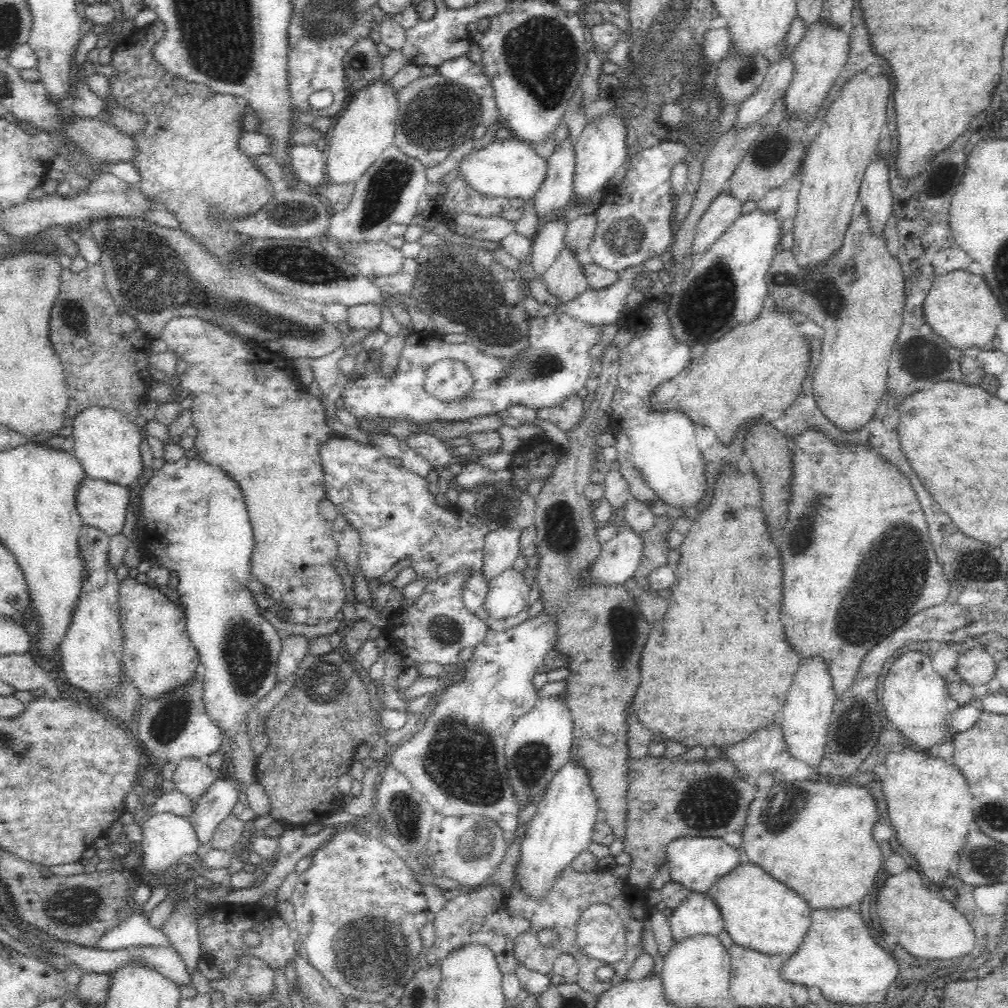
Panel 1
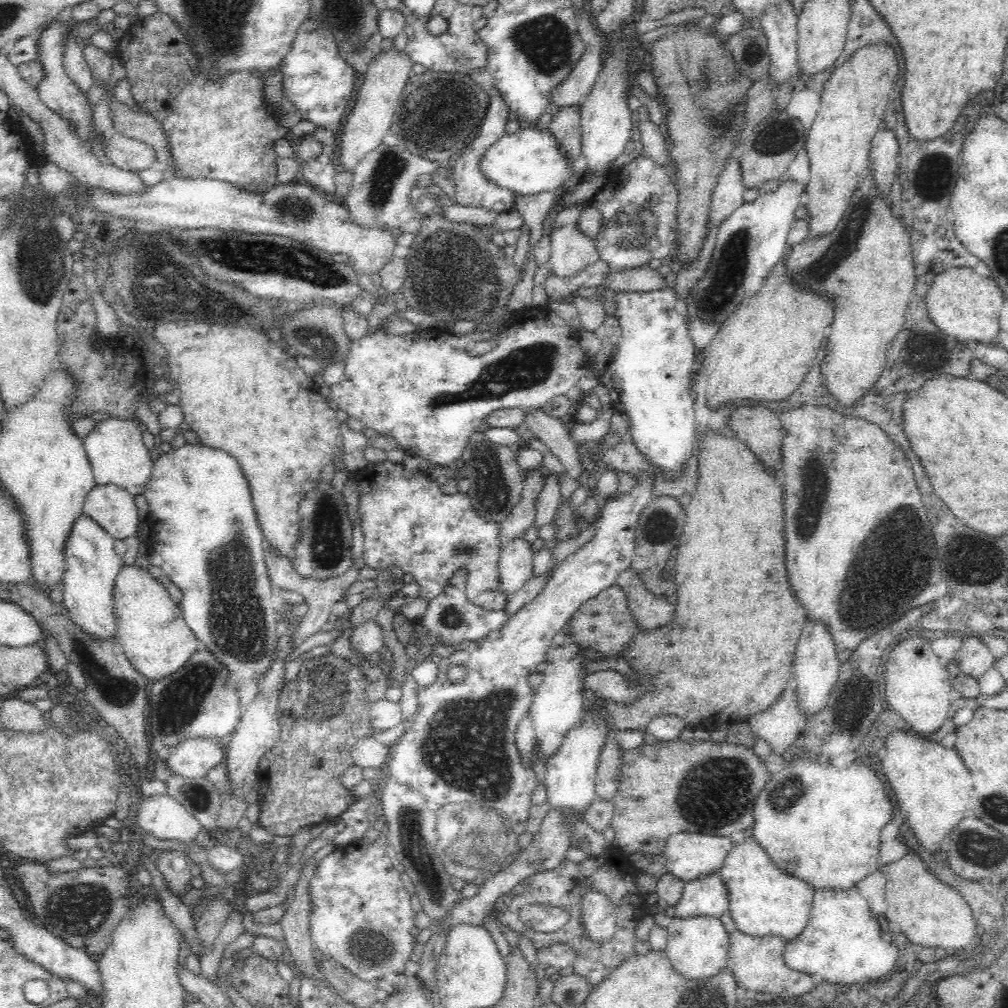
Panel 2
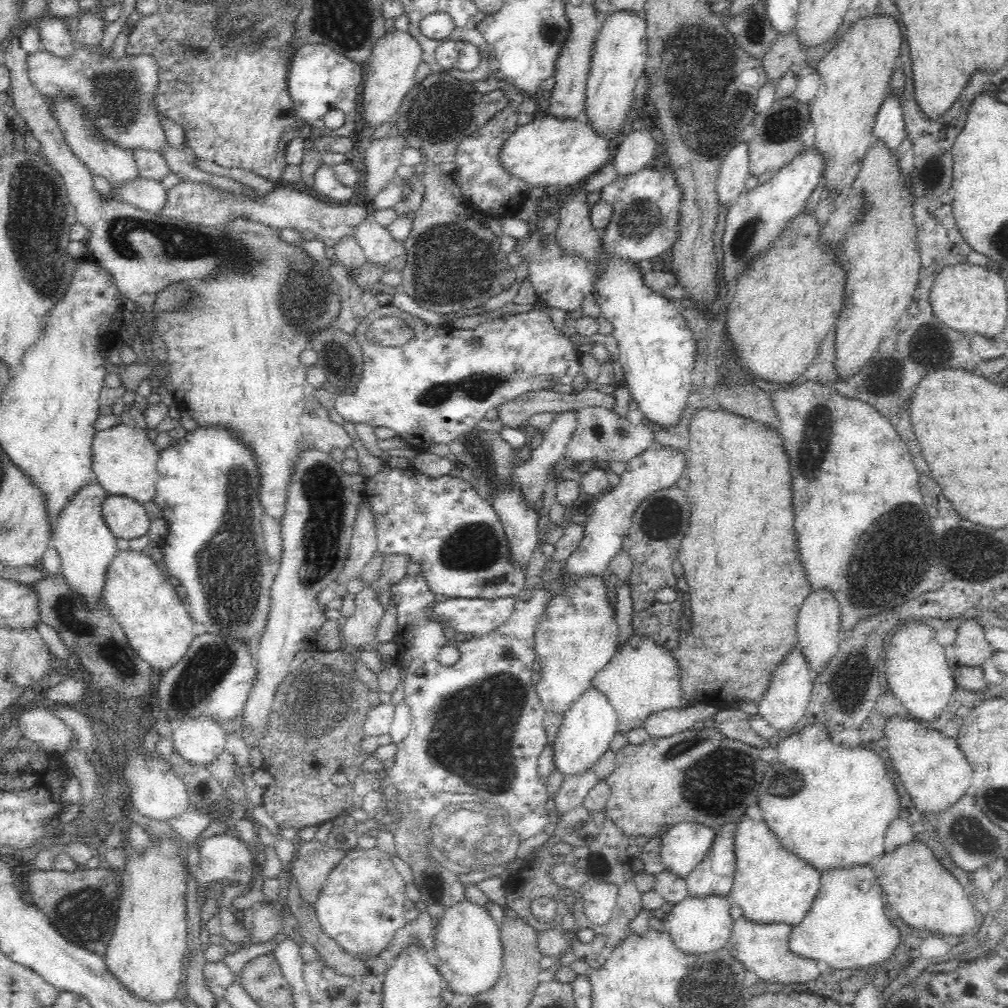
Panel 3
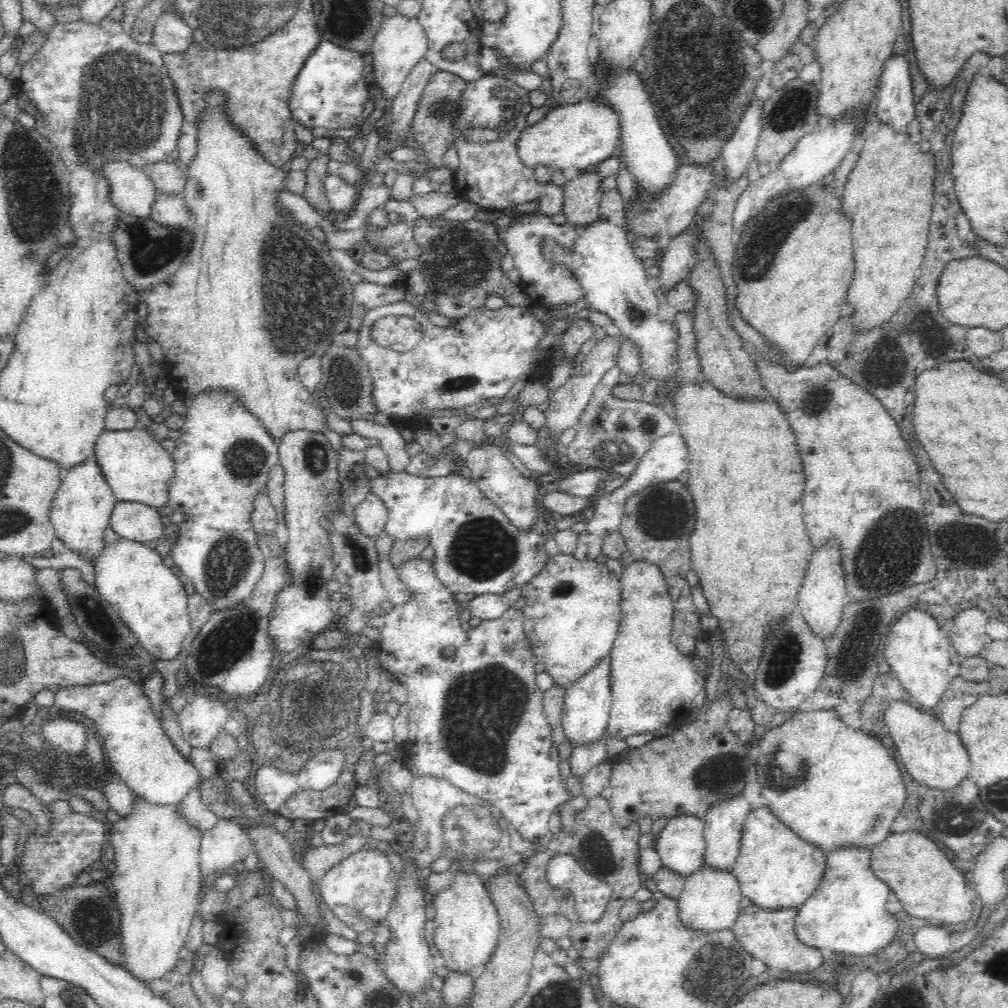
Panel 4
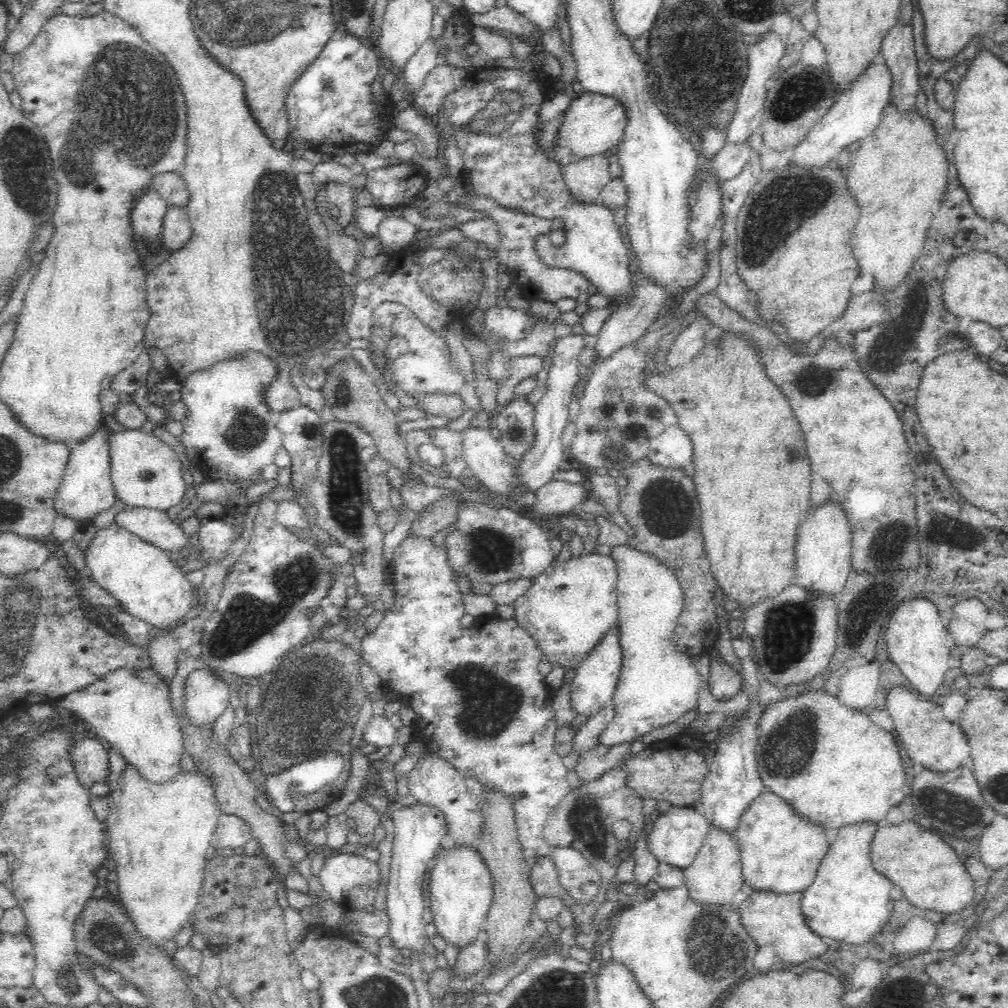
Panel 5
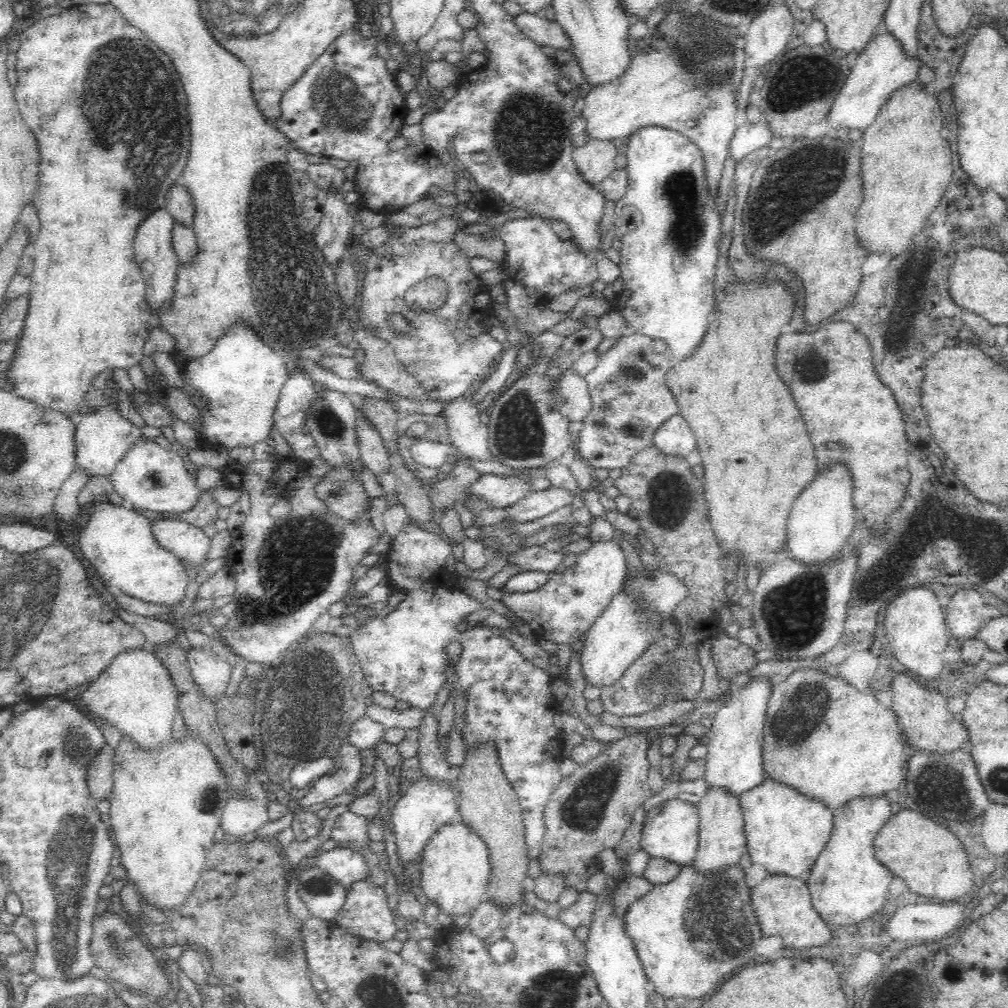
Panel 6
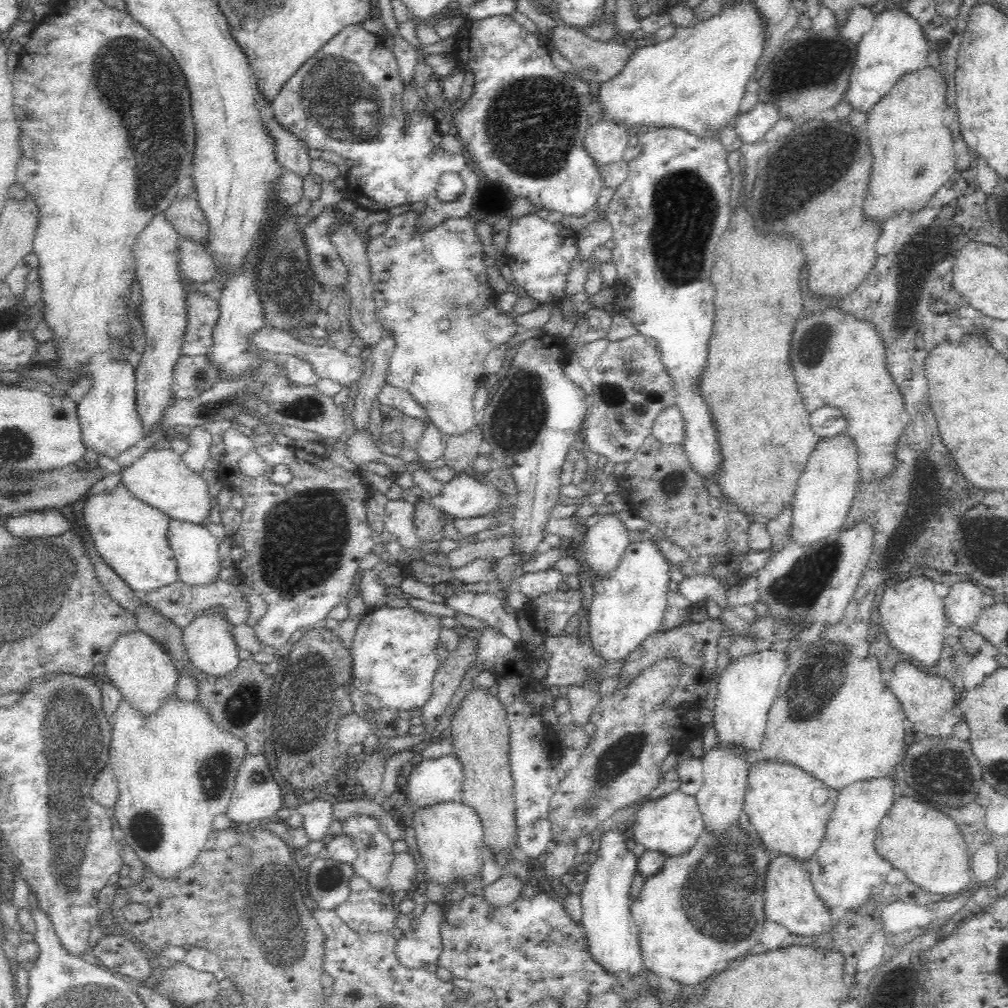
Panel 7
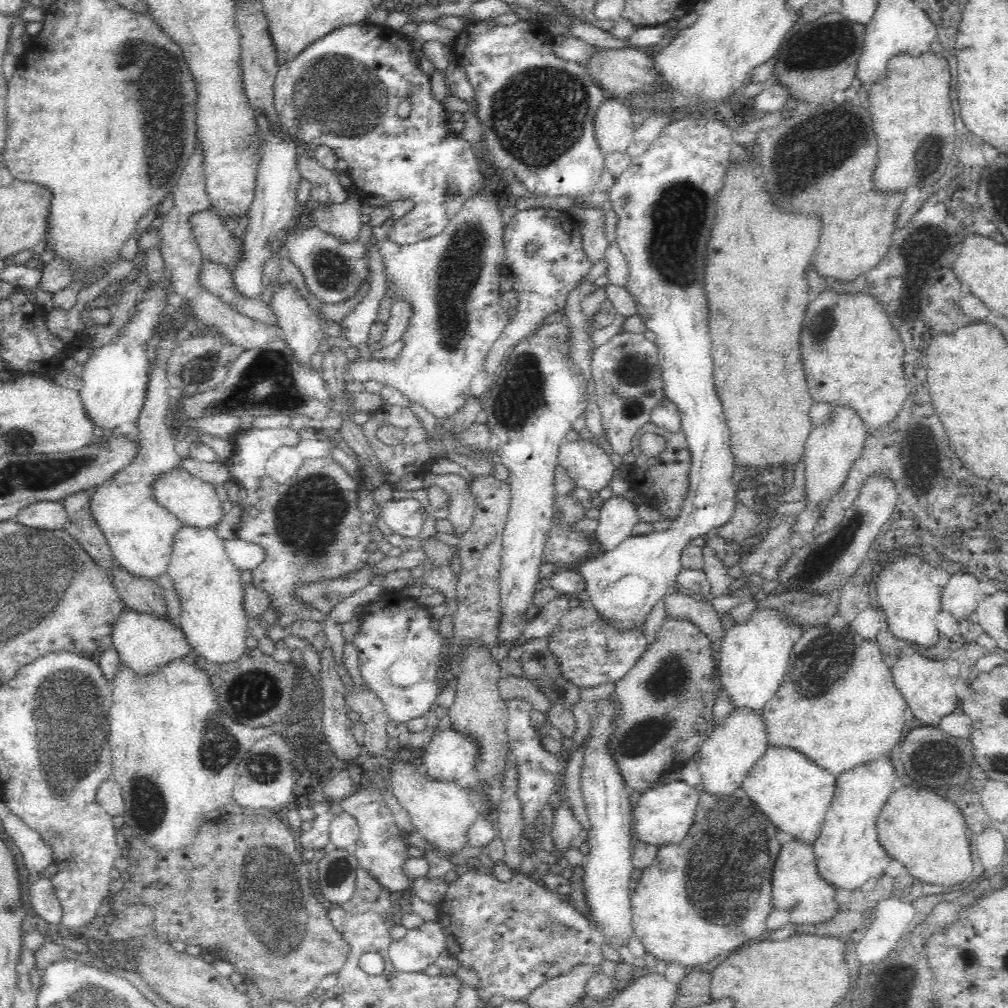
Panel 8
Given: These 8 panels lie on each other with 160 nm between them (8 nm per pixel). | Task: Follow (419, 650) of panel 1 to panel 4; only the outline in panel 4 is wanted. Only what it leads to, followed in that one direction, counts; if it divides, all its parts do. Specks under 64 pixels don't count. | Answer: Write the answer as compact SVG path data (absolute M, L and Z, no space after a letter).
M516 586L512 590L506 590L502 594L476 595L465 605L468 616L478 616L481 621L492 620L502 616L506 610L512 608L514 602L523 595L523 586Z

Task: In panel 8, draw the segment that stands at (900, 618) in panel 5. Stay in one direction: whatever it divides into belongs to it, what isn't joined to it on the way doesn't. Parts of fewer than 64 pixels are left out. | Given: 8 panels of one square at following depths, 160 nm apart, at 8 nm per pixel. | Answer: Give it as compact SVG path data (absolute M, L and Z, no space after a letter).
M900 553L884 565L876 580L878 606L884 611L890 631L909 646L918 644L930 648L939 639L935 616L941 609L942 592L940 586L930 582L930 566L916 554Z

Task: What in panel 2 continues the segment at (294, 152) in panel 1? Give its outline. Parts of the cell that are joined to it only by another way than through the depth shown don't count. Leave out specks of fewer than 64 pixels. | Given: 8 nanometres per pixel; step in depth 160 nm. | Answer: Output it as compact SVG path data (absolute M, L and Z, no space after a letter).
M322 154L314 161L302 165L301 169L304 179L306 179L310 185L314 186L314 188L323 195L335 199L336 183L334 179L336 166L334 166L329 156Z

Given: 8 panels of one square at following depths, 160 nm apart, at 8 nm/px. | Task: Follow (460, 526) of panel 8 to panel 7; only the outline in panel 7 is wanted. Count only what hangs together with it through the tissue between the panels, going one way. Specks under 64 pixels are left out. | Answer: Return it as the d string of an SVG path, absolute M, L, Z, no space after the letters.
M462 473L444 484L440 494L431 498L431 503L455 519L468 519L487 516L498 499L499 491L492 483L484 483Z

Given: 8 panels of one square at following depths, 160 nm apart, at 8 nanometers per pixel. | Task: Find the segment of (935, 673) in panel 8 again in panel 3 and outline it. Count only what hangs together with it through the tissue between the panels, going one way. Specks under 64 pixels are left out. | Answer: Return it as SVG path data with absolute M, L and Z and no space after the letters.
M900 713L890 715L885 722L884 743L888 758L898 772L902 784L905 786L916 807L929 815L936 814L936 810L954 804L962 793L966 793L972 768L958 746L957 738L944 735L938 728L939 724L925 723L912 716Z

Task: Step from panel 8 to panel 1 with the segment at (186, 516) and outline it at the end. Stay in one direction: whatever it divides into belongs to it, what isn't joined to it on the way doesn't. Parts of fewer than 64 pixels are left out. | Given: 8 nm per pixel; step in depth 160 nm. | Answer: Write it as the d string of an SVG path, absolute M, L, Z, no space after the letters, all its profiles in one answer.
M92 406L72 420L72 433L72 451L89 477L123 487L134 484L140 478L144 470L140 442L144 436L140 433L138 425L130 422L120 411L110 407Z

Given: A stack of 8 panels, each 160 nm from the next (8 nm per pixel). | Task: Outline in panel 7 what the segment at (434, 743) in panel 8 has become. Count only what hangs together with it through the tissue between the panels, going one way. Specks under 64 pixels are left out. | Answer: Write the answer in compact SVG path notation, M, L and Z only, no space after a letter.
M454 751L438 758L424 758L409 775L405 791L407 806L414 808L436 801L458 799L462 782L464 767Z

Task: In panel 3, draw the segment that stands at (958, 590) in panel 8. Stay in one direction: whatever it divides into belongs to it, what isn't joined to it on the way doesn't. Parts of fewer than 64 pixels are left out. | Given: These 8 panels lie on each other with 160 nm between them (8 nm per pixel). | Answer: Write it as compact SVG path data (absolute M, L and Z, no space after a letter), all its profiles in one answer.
M970 617L958 626L952 645L960 665L981 665L994 651L985 638L985 627L976 617Z

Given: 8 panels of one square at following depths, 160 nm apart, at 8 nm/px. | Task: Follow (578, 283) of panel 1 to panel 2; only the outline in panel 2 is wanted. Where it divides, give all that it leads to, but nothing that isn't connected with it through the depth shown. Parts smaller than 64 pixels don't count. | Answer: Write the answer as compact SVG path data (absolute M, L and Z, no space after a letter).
M577 222L550 230L548 235L552 247L548 265L556 275L573 275L599 259L595 238L582 232Z

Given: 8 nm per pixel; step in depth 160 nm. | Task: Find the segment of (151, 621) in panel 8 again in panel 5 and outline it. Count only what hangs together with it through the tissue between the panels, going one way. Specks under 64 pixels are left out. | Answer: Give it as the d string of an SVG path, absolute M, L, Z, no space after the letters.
M120 667L112 669L100 680L95 680L90 686L76 692L70 692L61 697L57 703L58 710L74 710L80 718L92 726L92 730L120 750L126 762L140 769L148 779L163 781L169 779L180 768L180 760L184 752L183 738L178 728L178 714L172 706L168 681L148 667Z

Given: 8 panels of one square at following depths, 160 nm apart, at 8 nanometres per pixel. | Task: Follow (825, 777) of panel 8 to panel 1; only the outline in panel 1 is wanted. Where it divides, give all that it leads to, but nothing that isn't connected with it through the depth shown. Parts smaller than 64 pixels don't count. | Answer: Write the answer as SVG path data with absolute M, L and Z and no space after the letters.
M750 860L738 863L730 869L730 872L715 880L708 889L708 893L720 905L722 917L724 917L724 930L736 944L746 945L748 948L758 949L764 953L778 953L786 958L797 951L798 945L803 941L806 931L809 929L811 908L808 901L790 885L786 885L770 875L760 863Z

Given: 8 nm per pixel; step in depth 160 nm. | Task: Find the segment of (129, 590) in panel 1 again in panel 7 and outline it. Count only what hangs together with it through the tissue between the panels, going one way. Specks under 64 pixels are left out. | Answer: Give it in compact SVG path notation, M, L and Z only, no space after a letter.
M124 481L116 484L114 490L89 496L84 501L83 516L104 561L136 593L144 594L178 582L177 565L166 535L171 518L132 495Z

